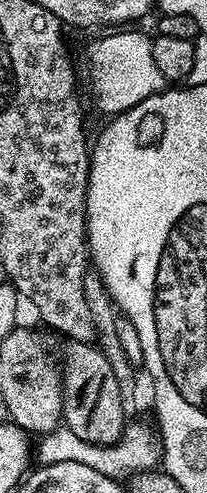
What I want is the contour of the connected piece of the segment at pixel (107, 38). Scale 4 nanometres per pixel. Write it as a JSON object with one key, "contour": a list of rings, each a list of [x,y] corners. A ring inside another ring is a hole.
{"contour":[[[114,29],[99,34],[102,36],[90,47],[90,83],[94,86],[94,103],[106,117],[140,105],[140,101],[152,97],[164,87],[156,61],[152,61],[151,36],[134,30],[138,29]]]}

